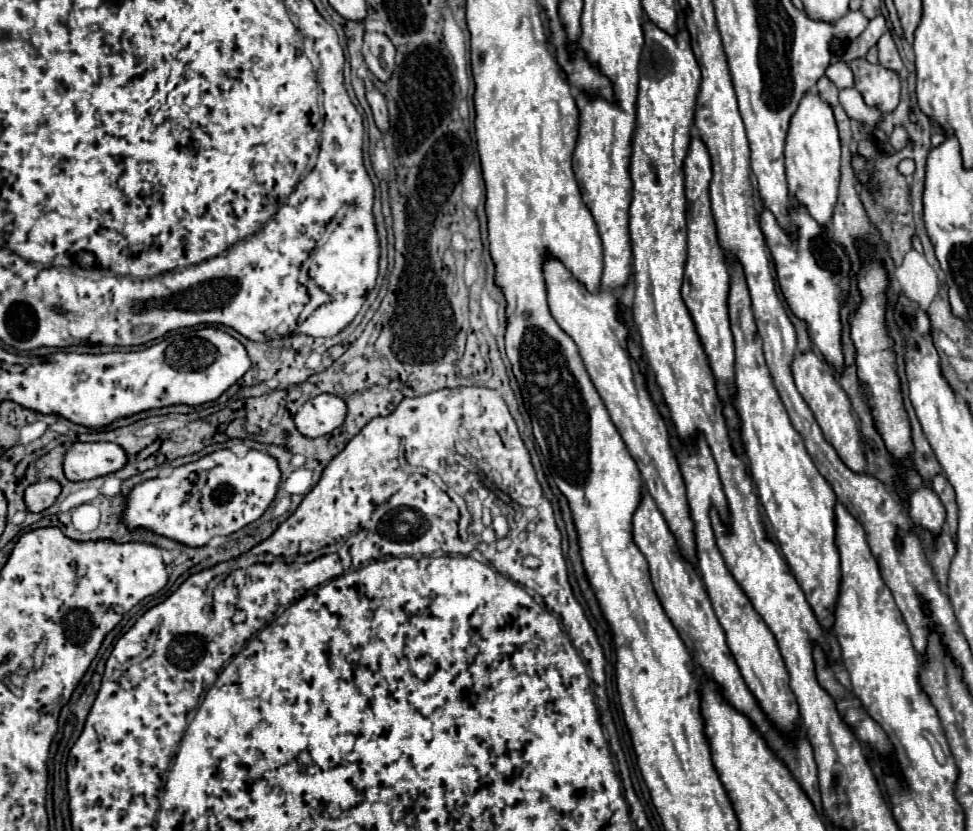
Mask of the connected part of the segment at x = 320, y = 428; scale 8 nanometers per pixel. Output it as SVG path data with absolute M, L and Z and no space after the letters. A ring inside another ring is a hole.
M320 394L308 400L294 416L296 428L308 436L318 438L330 434L334 428L342 426L346 418L346 402L334 394Z

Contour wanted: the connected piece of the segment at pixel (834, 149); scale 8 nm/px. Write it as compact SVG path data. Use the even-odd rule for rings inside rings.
M808 92L806 98L802 98L796 114L790 120L784 156L790 194L820 226L828 226L840 184L840 138L832 108L820 96L812 96Z

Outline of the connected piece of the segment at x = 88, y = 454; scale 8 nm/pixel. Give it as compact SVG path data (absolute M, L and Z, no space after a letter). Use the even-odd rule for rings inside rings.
M76 442L64 458L64 472L68 480L92 480L122 470L128 456L122 446L114 442Z

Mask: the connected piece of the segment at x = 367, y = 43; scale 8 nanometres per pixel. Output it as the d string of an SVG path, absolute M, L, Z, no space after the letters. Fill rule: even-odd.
M366 32L364 34L364 44L362 44L362 54L368 70L382 82L388 82L392 72L394 72L394 54L396 48L394 44L378 32Z

